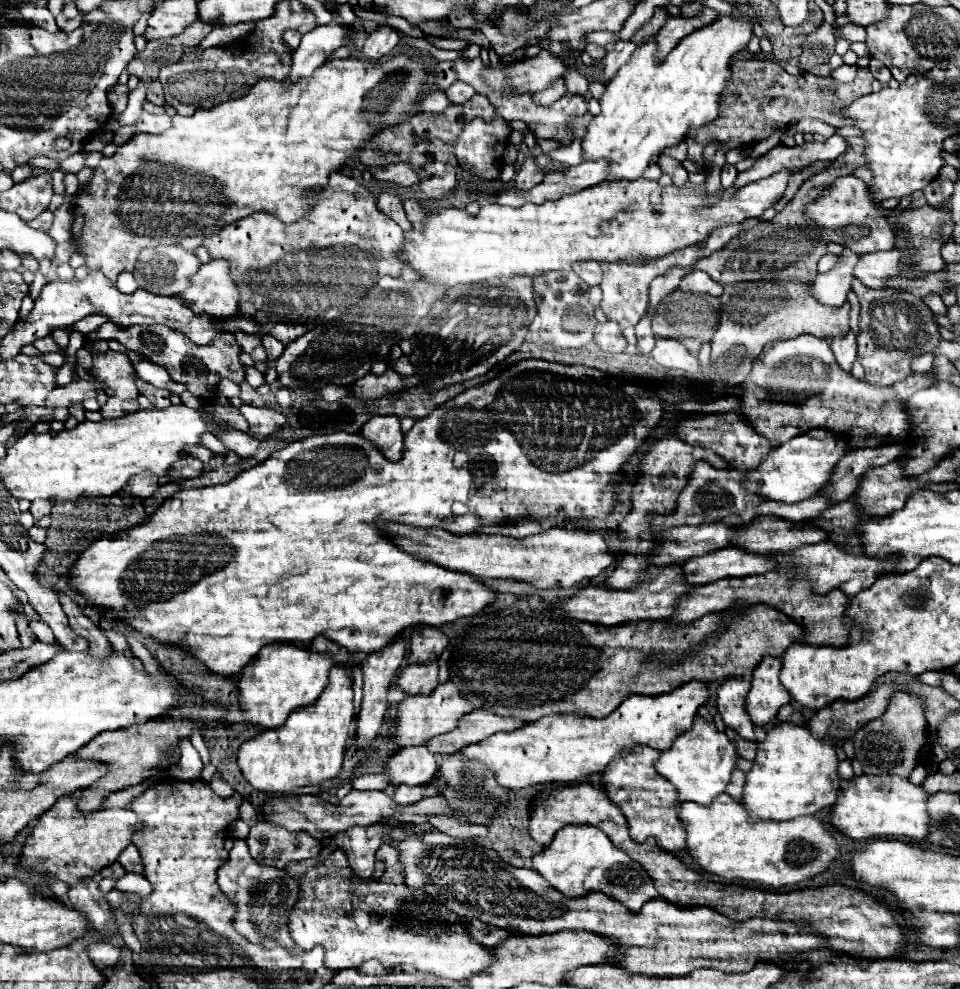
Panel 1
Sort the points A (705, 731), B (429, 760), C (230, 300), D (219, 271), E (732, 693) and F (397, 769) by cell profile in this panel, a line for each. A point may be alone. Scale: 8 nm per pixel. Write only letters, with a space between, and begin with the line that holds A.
A
B F
C D
E

